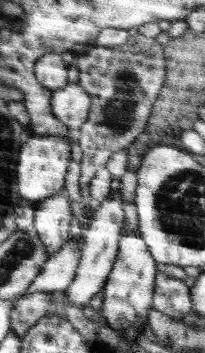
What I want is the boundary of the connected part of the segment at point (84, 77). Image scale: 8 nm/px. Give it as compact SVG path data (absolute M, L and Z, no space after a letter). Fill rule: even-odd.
M136 34L115 47L89 45L76 55L73 63L79 69L78 84L90 97L88 116L78 137L83 153L79 193L83 203L89 204L92 199L89 185L96 173L105 168L113 153L126 149L140 133L146 131L155 99L158 99L166 80L167 56L155 38Z

